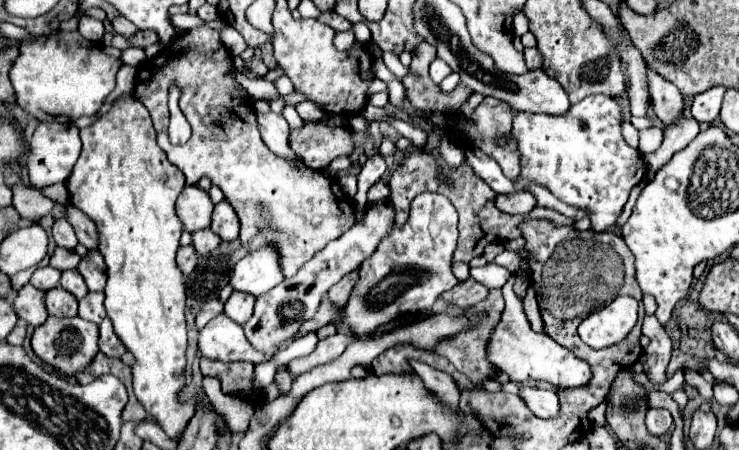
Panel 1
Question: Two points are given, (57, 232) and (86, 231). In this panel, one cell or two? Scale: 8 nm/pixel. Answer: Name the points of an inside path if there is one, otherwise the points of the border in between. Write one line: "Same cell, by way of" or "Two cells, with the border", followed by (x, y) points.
Two cells, with the border (66, 217), (68, 219), (68, 222), (72, 225), (72, 228), (74, 228), (76, 238), (78, 239), (79, 243)

